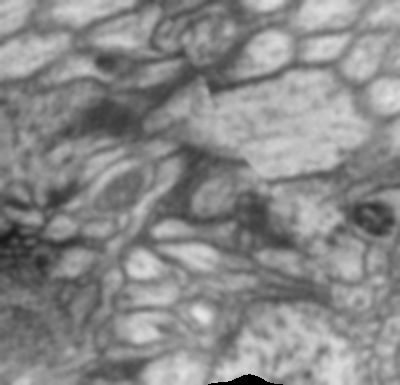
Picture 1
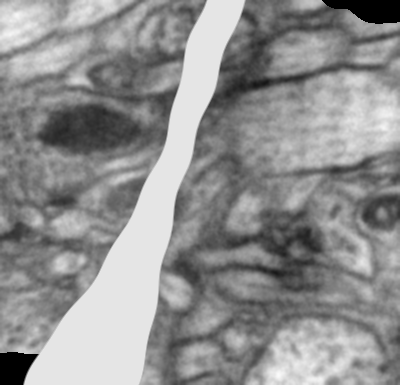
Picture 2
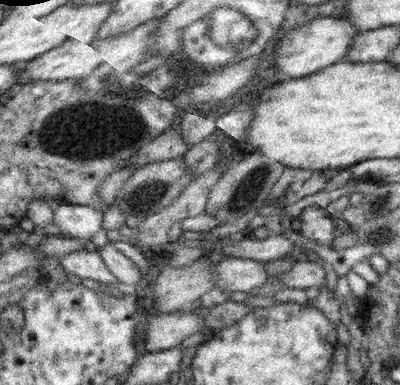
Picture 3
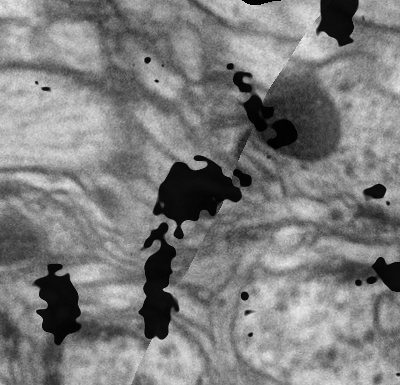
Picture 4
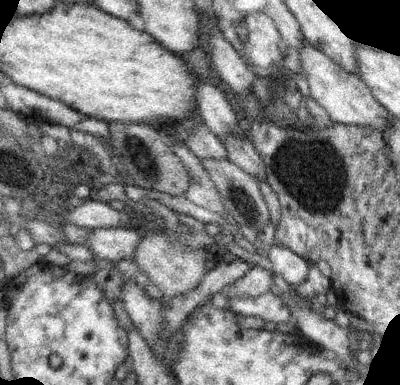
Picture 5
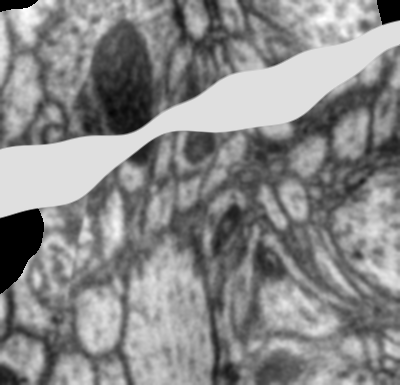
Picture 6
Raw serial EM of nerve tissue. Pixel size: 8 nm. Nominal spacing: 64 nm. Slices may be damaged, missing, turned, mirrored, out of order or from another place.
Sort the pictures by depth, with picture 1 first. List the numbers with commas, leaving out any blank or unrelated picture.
1, 2, 6, 3, 5, 4

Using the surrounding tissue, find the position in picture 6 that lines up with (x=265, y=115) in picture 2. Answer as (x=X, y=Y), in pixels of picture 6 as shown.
(x=153, y=272)

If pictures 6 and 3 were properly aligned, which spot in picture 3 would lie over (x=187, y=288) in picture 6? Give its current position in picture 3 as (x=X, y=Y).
(x=287, y=151)

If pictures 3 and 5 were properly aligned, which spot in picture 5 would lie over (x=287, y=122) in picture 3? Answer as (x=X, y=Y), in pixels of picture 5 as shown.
(x=166, y=93)

